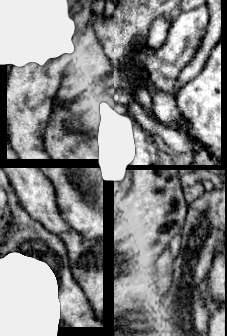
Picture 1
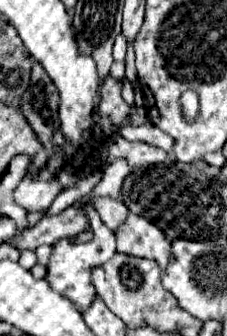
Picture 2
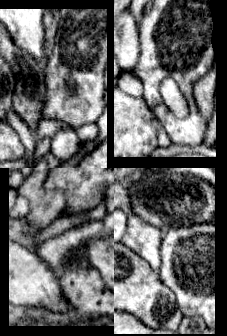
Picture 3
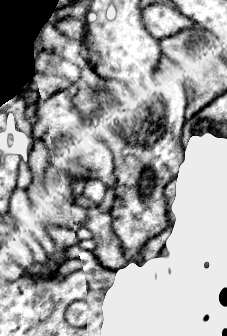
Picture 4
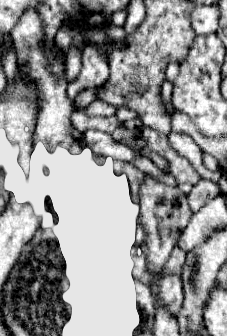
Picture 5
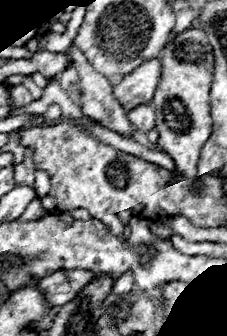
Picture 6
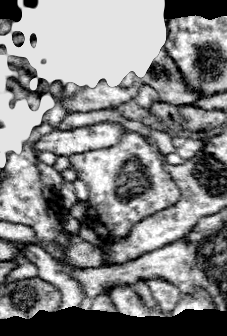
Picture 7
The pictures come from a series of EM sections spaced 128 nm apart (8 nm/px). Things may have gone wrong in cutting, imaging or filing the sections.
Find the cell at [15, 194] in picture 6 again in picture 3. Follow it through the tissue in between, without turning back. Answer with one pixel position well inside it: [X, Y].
[124, 40]

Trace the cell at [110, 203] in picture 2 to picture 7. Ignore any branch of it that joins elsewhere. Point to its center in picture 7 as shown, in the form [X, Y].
[185, 146]

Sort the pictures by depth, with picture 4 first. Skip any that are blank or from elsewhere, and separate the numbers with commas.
4, 5, 1, 7, 6, 3, 2

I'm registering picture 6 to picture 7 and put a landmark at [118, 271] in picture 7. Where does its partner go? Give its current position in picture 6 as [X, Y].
[186, 249]

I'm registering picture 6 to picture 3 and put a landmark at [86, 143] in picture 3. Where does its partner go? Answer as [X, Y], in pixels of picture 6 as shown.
[90, 212]

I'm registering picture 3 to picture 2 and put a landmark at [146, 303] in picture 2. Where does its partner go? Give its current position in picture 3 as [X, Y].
[141, 299]

